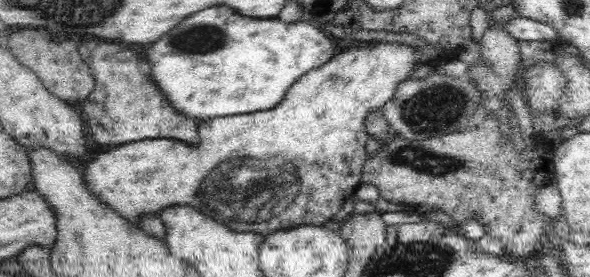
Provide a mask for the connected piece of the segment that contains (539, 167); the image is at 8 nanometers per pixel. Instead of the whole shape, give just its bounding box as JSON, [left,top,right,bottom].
[360,115,555,258]

